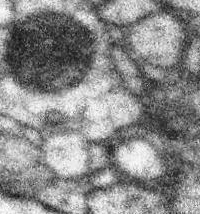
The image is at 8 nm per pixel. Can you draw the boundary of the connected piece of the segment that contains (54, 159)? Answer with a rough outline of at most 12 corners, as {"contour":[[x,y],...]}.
{"contour":[[78,132],[42,140],[43,162],[60,179],[89,173],[89,144]]}

